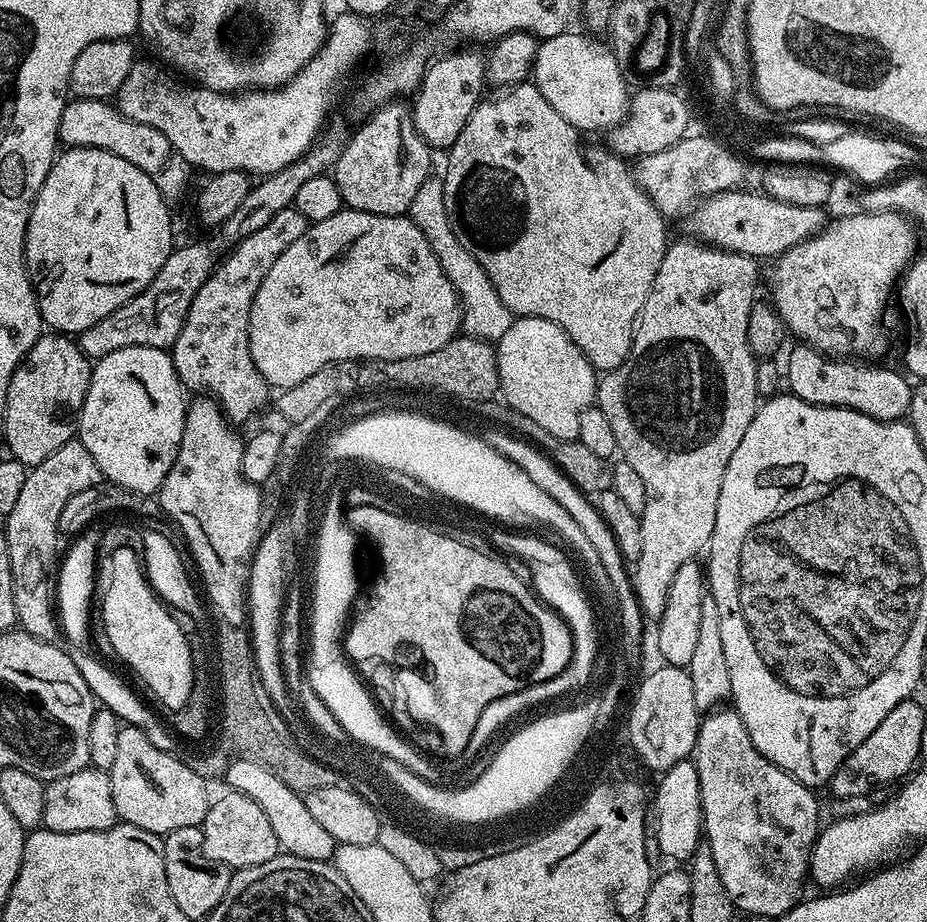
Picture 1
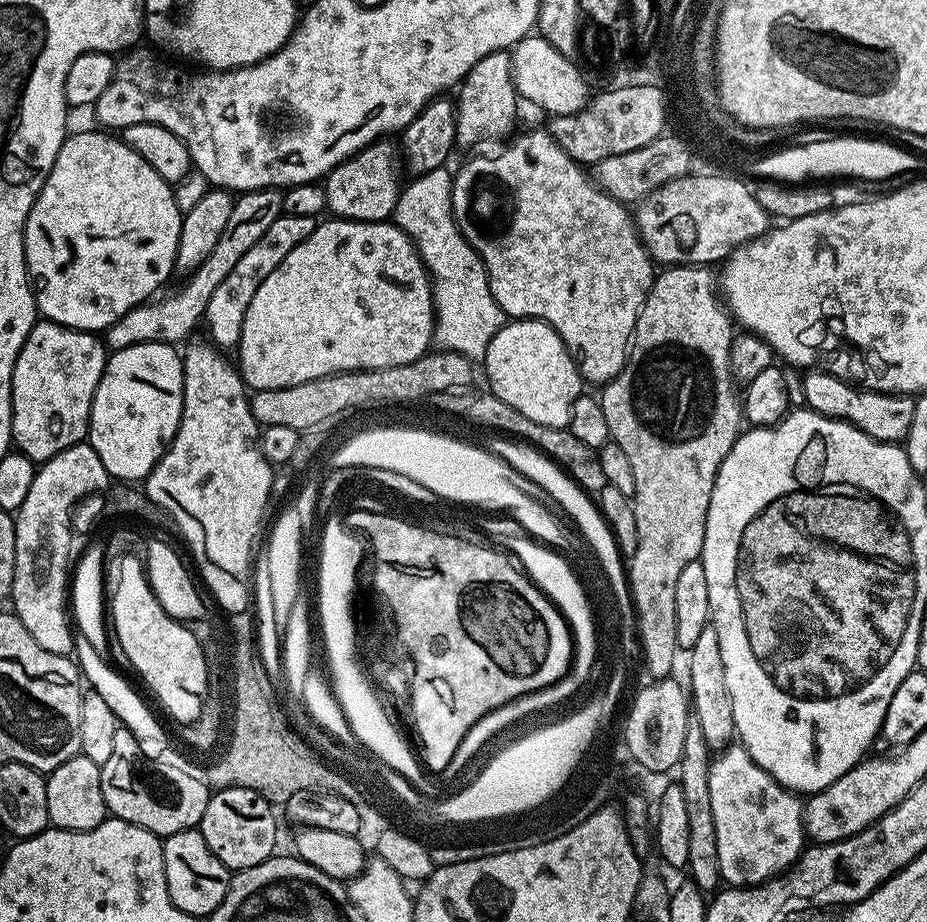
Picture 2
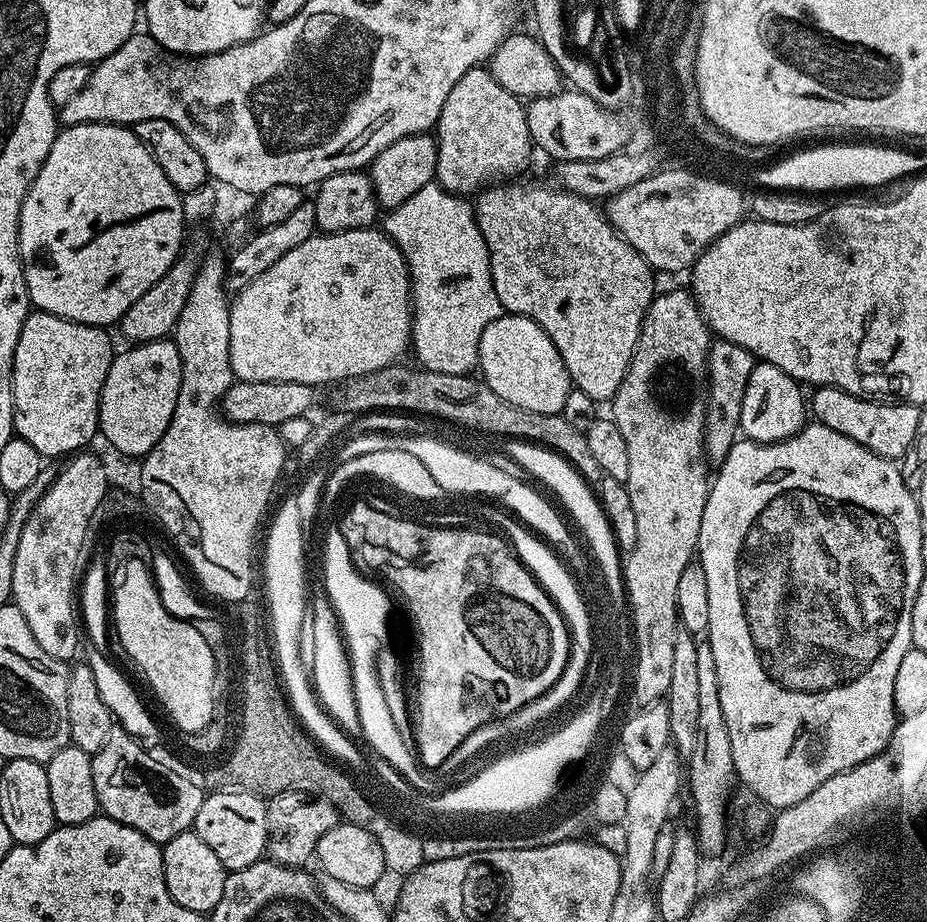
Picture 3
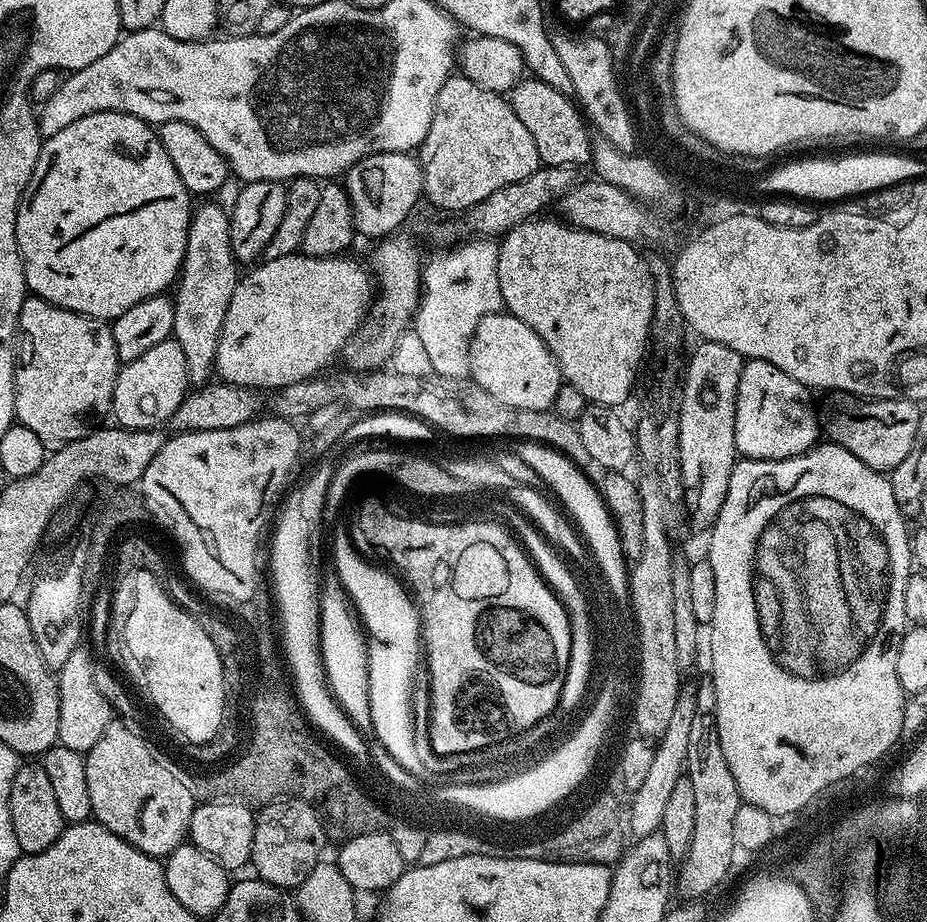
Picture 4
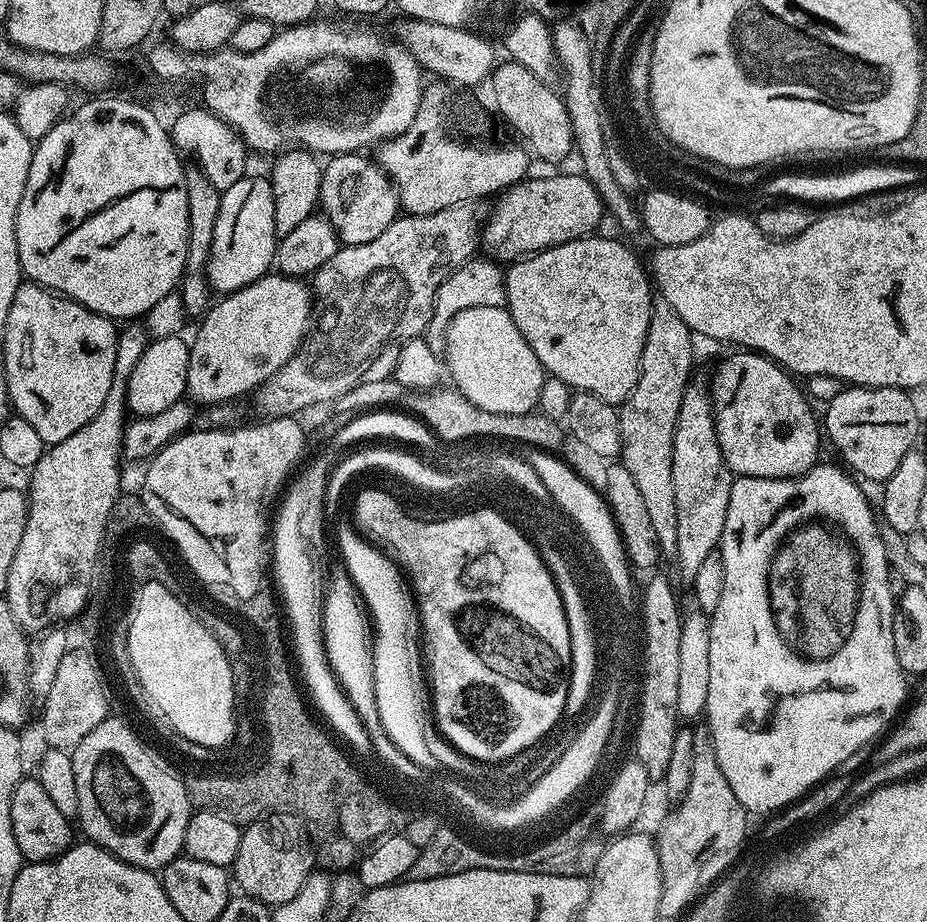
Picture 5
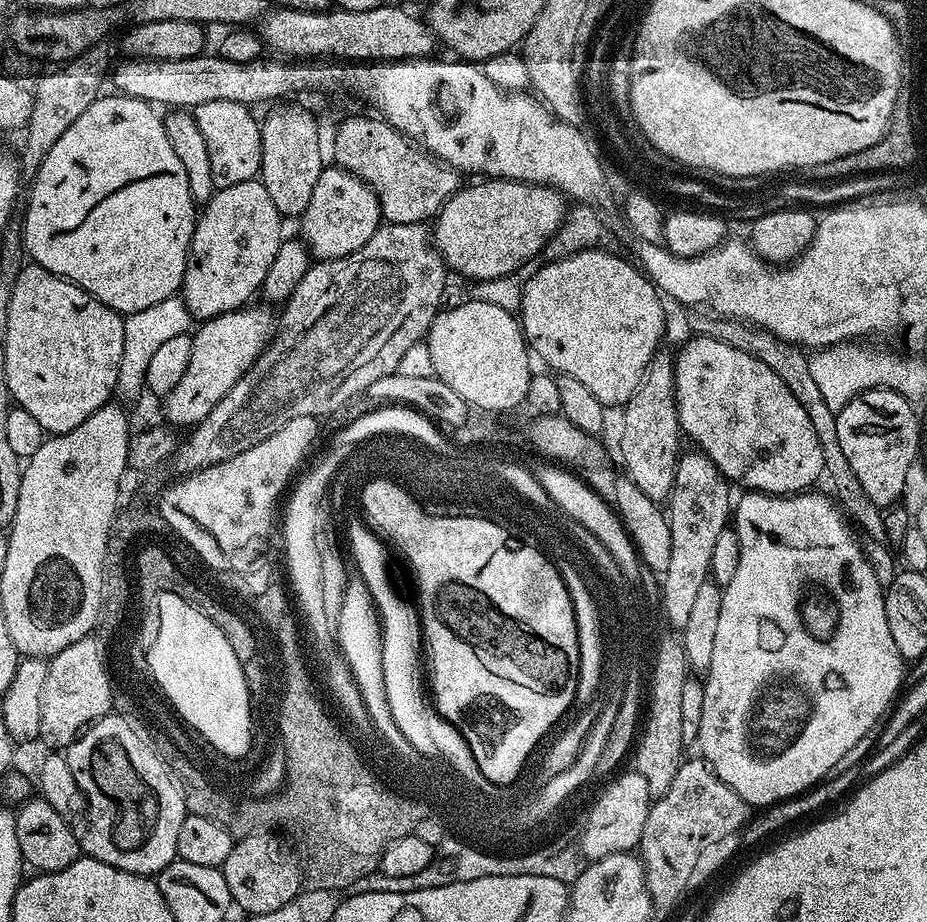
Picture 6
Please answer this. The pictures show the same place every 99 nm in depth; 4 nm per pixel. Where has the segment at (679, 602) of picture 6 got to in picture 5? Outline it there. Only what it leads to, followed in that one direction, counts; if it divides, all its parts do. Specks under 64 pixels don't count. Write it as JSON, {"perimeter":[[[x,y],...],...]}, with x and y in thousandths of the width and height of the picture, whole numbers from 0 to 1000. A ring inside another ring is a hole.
{"perimeter":[[[743,415],[742,422],[738,424],[736,440],[731,445],[731,458],[727,462],[725,493],[727,549],[731,557],[731,592],[727,611],[734,615],[734,625],[738,631],[745,631],[749,623],[753,623],[762,601],[776,595],[792,520],[792,513],[785,509],[785,502],[781,500],[775,484],[765,422],[751,415]]]}

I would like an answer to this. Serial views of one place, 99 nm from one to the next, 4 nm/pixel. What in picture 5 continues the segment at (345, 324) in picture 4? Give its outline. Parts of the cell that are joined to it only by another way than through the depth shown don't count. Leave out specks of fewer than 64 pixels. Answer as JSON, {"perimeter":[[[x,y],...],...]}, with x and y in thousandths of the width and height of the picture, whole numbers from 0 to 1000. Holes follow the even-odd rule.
{"perimeter":[[[290,297],[278,302],[270,310],[236,322],[228,331],[205,373],[205,401],[202,428],[219,439],[244,438],[258,435],[258,430],[275,426],[296,405],[304,401],[324,379],[339,351],[339,317],[327,303],[317,299]]]}

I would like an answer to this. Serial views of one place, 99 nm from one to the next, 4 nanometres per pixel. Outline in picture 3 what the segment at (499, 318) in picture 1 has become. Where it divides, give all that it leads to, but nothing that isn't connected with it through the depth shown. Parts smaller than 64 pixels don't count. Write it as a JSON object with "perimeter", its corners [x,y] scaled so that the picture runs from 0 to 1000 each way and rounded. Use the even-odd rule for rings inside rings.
{"perimeter":[[[467,197],[442,210],[434,223],[422,227],[414,243],[412,239],[412,251],[429,267],[444,300],[444,382],[458,402],[495,408],[506,407],[517,396],[520,358],[545,342],[533,315],[524,258],[520,258],[520,249],[513,244],[510,222],[501,217],[504,216],[499,211],[483,208]]]}

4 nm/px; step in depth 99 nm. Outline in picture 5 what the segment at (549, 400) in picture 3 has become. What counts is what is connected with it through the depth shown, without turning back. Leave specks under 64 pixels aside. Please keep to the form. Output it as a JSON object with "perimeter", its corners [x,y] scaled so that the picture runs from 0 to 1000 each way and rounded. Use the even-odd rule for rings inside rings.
{"perimeter":[[[543,333],[498,336],[484,349],[481,363],[481,399],[487,415],[505,434],[533,449],[567,449],[581,439],[589,405],[560,354]]]}

